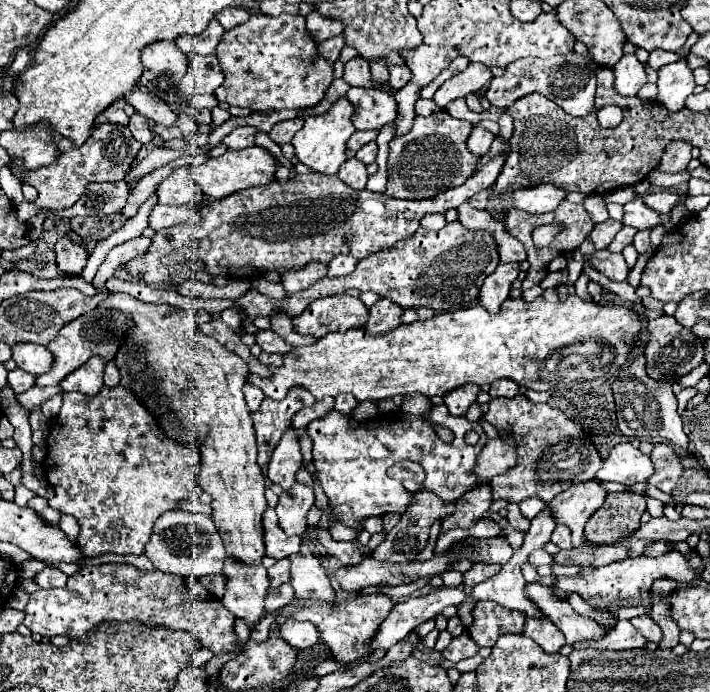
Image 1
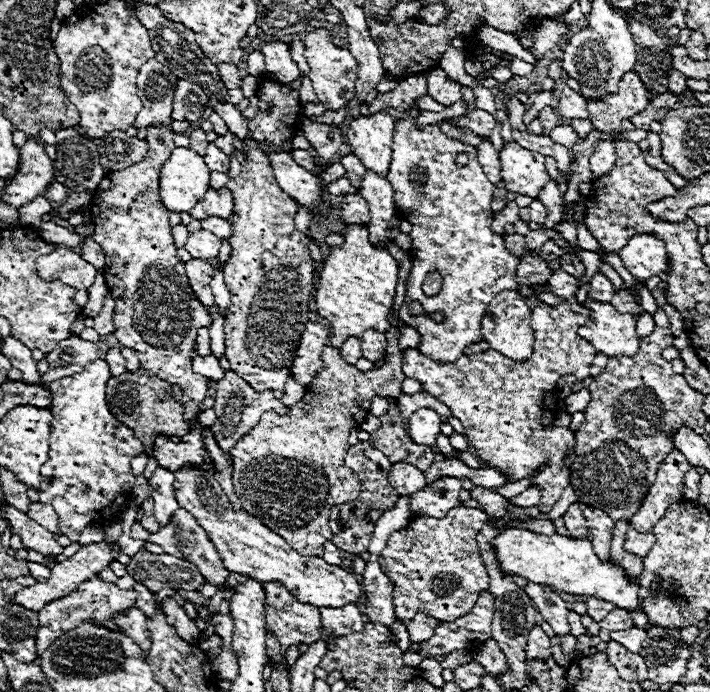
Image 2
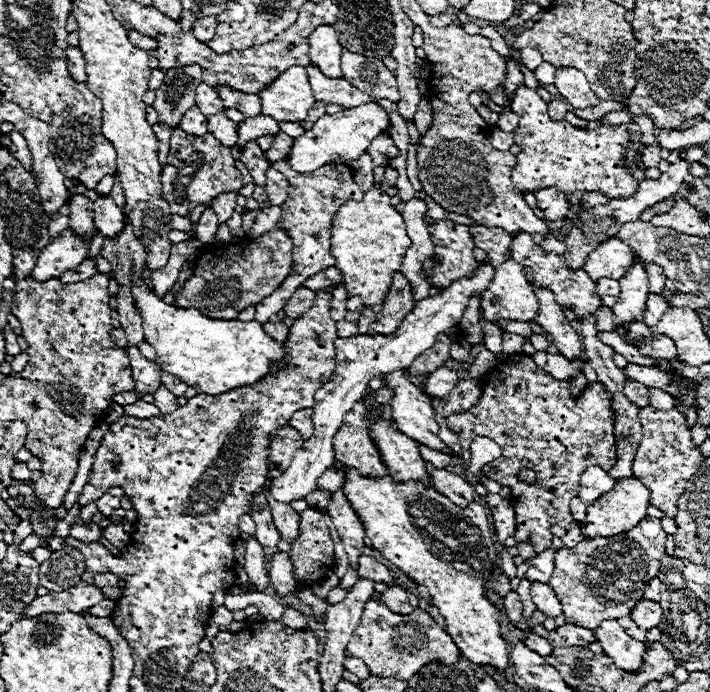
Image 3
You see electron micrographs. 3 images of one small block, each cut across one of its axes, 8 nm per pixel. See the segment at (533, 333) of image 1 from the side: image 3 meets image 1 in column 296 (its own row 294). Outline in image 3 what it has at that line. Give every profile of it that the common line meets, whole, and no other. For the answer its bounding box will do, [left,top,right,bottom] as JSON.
[330,186,410,312]

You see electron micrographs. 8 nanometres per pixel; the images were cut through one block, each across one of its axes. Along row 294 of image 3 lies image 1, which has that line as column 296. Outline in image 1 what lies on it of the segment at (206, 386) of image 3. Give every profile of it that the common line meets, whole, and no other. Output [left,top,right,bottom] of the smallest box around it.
[292,98,354,174]

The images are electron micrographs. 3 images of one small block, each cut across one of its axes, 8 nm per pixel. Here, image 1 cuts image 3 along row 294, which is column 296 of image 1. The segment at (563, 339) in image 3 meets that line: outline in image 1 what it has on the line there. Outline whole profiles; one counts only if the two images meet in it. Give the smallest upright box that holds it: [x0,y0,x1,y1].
[264,508,302,560]

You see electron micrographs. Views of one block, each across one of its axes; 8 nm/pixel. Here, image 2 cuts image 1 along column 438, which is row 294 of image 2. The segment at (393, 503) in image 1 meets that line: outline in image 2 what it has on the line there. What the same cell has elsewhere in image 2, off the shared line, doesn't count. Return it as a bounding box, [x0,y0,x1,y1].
[388,118,520,362]

